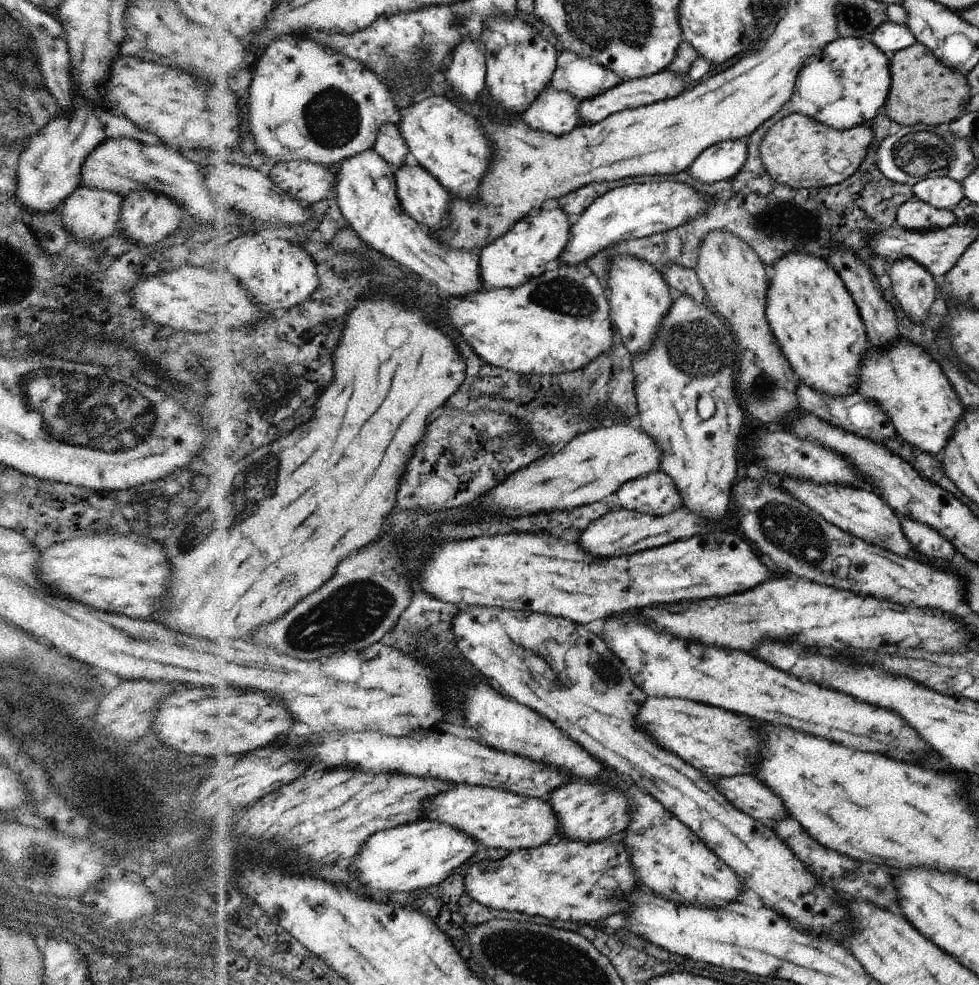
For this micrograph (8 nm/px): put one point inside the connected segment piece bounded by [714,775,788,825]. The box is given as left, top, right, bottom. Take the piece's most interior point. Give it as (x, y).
(747, 793)

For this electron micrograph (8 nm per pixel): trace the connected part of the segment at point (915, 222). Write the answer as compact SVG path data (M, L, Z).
M912 198L897 210L897 223L906 230L938 230L952 226L956 222L954 213L948 209L939 209Z

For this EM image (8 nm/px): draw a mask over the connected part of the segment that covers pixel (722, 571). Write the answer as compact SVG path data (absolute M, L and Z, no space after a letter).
M727 531L702 533L619 557L595 557L576 542L548 534L484 536L436 544L436 560L432 556L424 566L426 590L444 602L532 610L580 624L650 604L728 596L777 575L747 539Z

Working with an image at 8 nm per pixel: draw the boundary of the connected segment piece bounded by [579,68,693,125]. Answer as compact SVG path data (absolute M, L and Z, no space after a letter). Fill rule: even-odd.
M666 68L662 72L653 74L651 77L622 81L619 85L612 86L610 90L604 91L594 98L582 101L579 113L585 120L584 123L595 125L597 122L610 117L611 114L679 97L684 91L688 90L692 84L688 74L676 74L674 71Z

